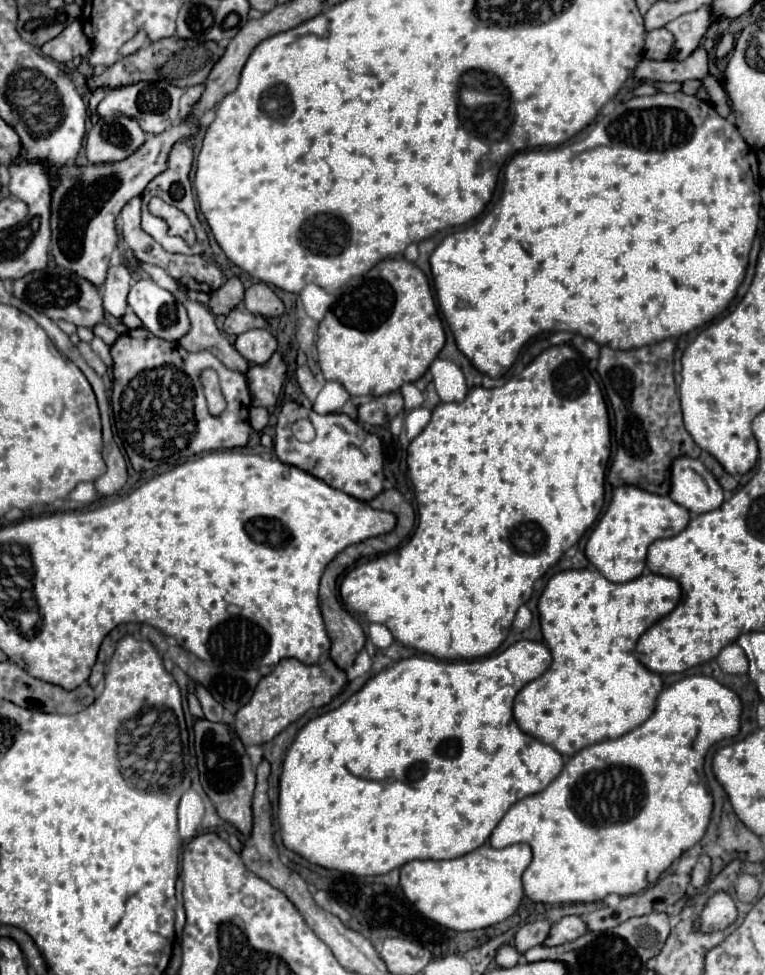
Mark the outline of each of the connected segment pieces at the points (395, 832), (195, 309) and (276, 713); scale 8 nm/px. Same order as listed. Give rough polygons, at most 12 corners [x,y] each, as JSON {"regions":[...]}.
{"regions":[[[417,655],[311,719],[283,845],[383,875],[481,847],[563,769],[551,665]],[[191,301],[191,331],[179,345],[211,351],[229,369],[247,373],[249,363],[217,329],[205,305]],[[331,657],[281,661],[235,715],[263,745],[347,685]]]}

